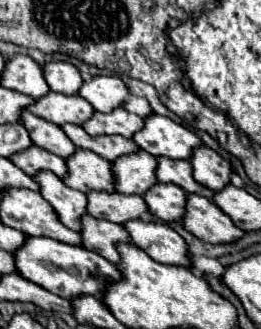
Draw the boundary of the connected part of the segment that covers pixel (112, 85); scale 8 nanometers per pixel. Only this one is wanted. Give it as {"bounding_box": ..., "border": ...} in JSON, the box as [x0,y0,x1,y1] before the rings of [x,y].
{"bounding_box":[77,75,127,111],"border":[[[99,75],[89,81],[85,81],[77,95],[87,99],[95,111],[113,111],[115,107],[121,107],[127,97],[125,83],[115,75]]]}

